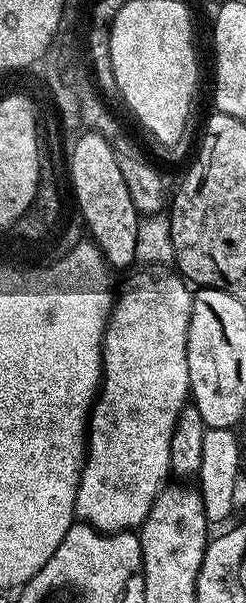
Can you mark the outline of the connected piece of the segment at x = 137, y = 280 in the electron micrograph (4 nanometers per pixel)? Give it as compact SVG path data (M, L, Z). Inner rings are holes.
M147 270L139 272L123 288L123 293L114 297L111 314L107 317L107 329L103 335L103 383L99 386L99 394L91 408L87 426L87 451L83 457L83 468L79 471L77 486L77 502L75 515L84 524L95 528L98 532L129 532L138 529L145 522L157 494L168 483L171 476L169 462L169 442L173 438L173 426L177 426L177 414L189 403L191 387L189 386L189 358L187 357L187 339L189 338L189 314L191 313L192 289L175 270Z

